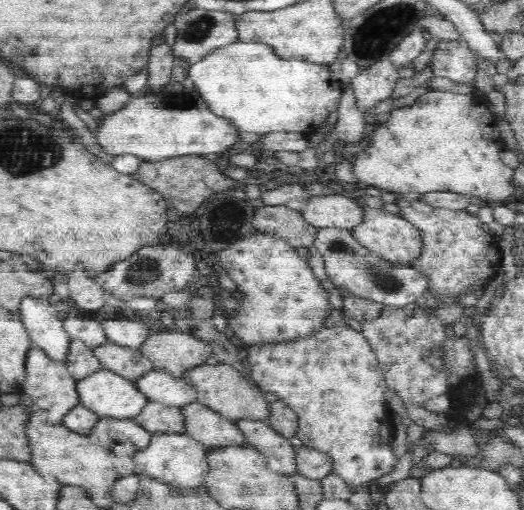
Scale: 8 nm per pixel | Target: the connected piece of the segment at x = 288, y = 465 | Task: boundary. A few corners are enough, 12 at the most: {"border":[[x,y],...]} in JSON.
{"border":[[235,422],[246,446],[267,456],[269,468],[293,475],[296,448],[265,423]]}

